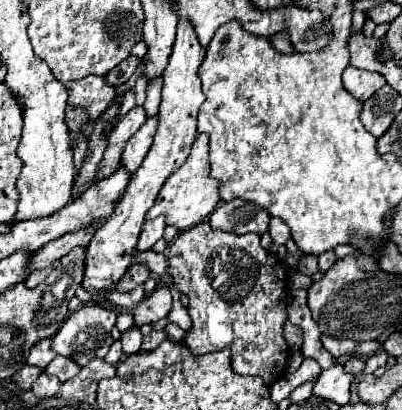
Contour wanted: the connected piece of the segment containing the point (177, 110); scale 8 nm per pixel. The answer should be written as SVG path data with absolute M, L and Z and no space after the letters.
M178 21L176 43L170 55L170 63L162 75L164 87L162 87L162 103L160 103L158 129L154 135L154 143L144 163L140 165L140 169L132 175L130 185L126 187L126 195L122 195L122 201L118 201L118 209L114 209L114 217L110 217L106 225L98 227L96 235L86 247L84 279L82 279L82 287L86 291L110 289L116 281L122 279L136 251L136 241L138 241L146 211L154 205L166 177L174 173L174 169L178 169L186 161L198 137L196 117L198 117L200 105L204 103L204 93L198 81L198 67L202 65L204 55L206 55L206 49L198 45L198 37L194 37L194 27L188 21Z

